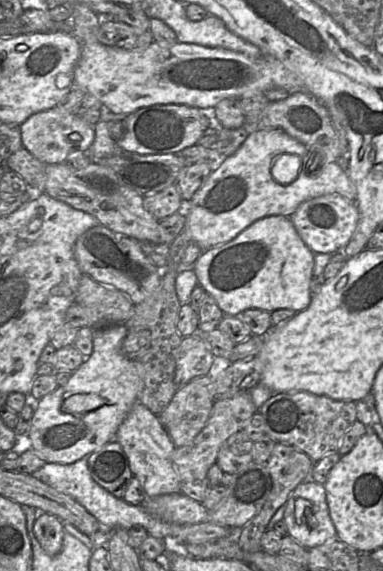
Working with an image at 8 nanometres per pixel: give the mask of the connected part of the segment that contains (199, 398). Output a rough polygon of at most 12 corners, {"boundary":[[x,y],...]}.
{"boundary":[[213,378],[179,388],[158,415],[176,448],[190,444],[214,406]]}

